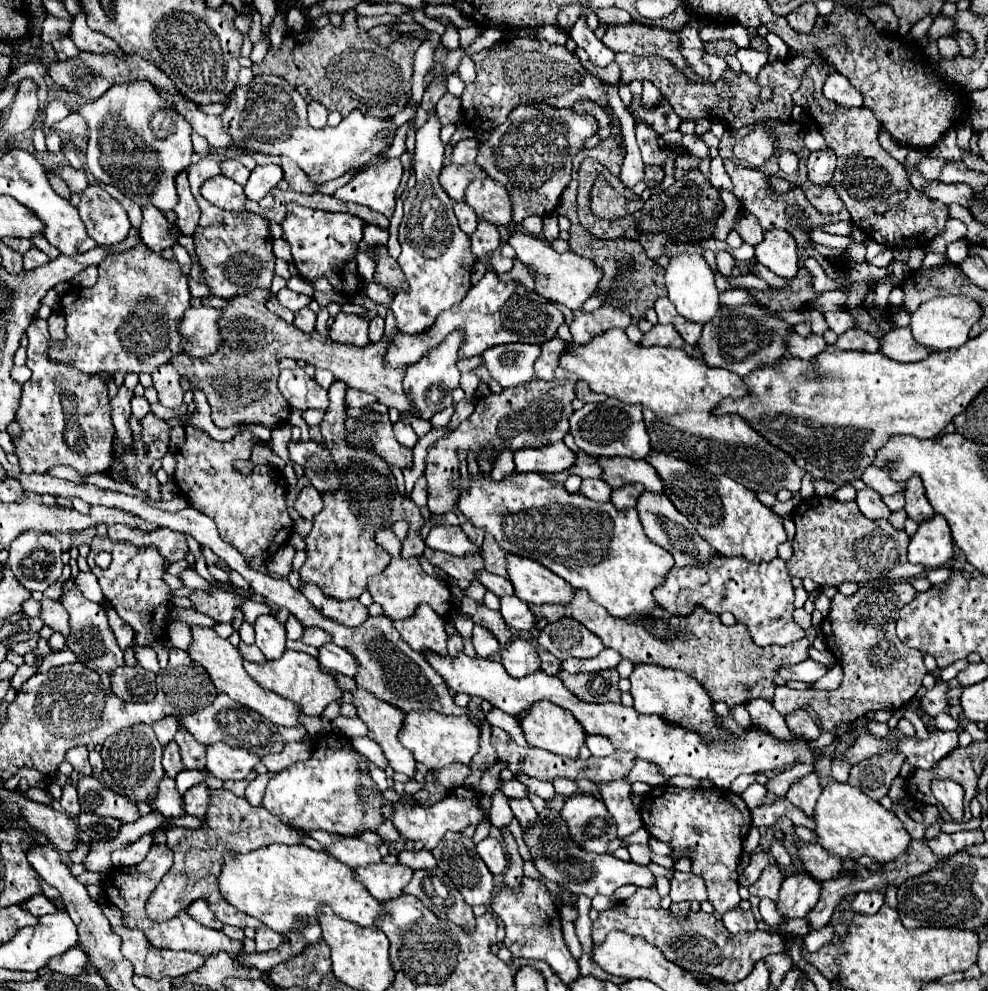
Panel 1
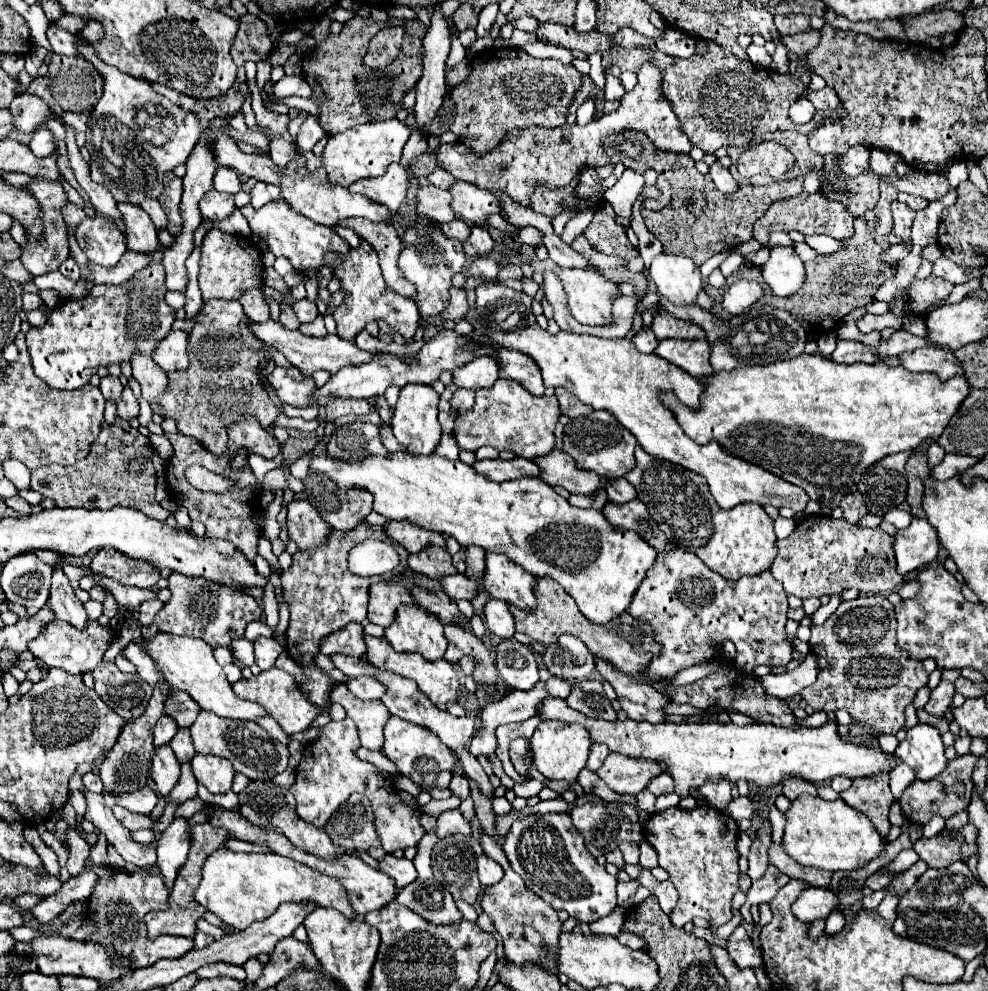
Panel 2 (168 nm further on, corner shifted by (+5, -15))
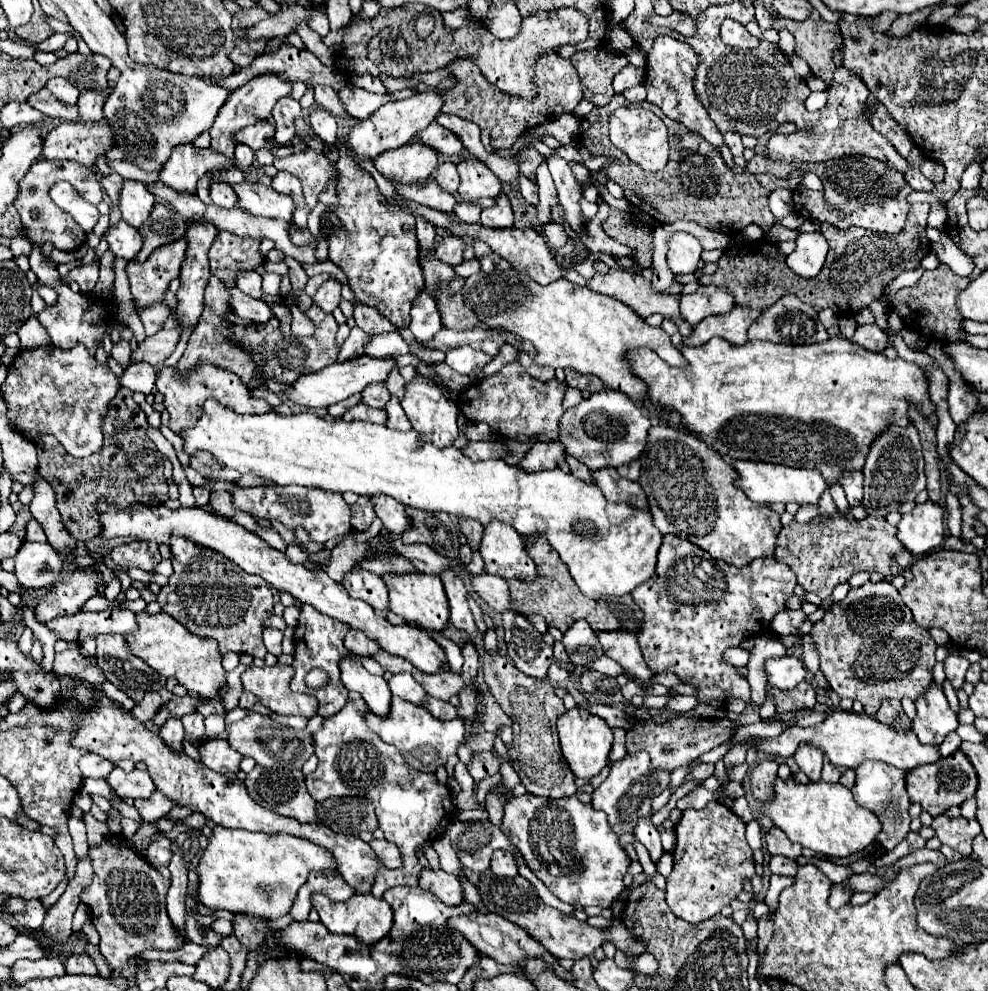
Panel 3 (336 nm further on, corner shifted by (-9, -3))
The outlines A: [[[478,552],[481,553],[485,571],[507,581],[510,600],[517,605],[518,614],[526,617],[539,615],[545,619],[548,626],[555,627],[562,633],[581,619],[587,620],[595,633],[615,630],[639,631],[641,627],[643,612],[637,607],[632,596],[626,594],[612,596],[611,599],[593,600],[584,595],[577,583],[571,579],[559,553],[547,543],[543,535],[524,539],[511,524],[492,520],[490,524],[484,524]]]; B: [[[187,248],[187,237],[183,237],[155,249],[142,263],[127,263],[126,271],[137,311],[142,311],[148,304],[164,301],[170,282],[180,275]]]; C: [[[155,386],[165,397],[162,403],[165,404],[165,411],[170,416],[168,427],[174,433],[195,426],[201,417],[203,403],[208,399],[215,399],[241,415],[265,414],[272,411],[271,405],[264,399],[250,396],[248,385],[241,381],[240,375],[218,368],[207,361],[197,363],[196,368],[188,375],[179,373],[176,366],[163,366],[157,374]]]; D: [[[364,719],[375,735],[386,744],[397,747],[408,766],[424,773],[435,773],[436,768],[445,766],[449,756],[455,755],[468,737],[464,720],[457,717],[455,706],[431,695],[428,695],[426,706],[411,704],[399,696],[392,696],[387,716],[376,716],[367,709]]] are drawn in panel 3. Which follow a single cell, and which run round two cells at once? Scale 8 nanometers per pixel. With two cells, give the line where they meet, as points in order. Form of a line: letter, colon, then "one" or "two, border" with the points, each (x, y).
A: two, border (524, 539), (524, 548), (534, 564), (536, 575), (530, 581), (518, 578), (507, 581)
B: one
C: one
D: two, border (423, 706), (438, 719), (447, 720), (456, 717)

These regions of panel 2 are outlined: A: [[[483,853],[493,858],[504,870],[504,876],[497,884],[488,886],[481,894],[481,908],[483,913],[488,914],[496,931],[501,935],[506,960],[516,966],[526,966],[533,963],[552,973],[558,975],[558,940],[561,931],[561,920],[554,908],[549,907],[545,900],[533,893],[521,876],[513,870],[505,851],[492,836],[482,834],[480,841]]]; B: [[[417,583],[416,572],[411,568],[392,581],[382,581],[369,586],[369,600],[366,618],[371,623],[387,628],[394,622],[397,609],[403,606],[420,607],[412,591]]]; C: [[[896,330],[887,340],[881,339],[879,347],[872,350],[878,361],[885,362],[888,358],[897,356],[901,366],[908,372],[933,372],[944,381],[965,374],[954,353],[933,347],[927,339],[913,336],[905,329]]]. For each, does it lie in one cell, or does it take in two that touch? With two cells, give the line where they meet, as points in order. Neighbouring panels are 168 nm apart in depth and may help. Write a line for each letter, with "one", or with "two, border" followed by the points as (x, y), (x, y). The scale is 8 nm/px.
A: one
B: one
C: two, border (932, 345), (902, 350), (896, 355)

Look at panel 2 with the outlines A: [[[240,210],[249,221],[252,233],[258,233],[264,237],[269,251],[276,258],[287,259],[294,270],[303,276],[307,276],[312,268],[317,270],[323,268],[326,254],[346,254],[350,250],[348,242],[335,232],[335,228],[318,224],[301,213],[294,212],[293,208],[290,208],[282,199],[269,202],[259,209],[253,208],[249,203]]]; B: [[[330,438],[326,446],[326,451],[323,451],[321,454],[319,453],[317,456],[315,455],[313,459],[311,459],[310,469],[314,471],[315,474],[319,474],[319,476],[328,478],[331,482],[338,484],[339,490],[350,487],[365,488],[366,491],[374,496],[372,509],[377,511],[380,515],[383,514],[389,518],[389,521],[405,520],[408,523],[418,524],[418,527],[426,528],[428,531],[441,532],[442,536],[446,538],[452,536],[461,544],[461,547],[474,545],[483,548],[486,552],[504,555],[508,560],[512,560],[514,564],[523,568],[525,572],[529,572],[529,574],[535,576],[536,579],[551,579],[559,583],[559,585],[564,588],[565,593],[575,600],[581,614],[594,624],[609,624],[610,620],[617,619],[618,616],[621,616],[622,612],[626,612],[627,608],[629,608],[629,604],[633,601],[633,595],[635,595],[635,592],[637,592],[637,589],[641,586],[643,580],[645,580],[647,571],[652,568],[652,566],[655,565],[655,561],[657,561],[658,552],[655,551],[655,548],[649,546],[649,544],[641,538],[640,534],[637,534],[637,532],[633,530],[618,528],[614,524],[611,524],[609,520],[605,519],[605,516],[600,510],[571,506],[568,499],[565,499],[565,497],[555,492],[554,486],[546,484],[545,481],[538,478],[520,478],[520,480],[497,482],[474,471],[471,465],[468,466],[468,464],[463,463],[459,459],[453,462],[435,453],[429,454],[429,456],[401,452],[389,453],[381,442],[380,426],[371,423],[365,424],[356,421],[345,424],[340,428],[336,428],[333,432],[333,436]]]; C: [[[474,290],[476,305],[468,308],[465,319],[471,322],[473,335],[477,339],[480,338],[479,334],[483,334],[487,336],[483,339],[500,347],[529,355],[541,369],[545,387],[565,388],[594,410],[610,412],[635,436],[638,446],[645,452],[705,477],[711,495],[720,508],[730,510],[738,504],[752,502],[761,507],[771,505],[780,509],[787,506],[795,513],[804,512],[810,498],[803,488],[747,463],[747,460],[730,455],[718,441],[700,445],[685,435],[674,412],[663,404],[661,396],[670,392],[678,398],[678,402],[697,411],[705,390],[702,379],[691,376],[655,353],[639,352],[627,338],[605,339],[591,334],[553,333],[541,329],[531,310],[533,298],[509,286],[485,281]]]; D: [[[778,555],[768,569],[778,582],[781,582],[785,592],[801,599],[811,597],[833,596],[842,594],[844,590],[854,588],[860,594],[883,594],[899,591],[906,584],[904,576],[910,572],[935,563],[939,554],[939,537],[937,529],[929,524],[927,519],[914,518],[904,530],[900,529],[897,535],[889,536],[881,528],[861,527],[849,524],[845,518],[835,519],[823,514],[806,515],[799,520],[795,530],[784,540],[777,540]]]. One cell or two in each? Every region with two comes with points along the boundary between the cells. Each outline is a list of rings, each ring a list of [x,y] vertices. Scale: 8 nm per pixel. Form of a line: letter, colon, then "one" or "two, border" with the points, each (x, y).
A: one
B: two, border (326, 450), (331, 456), (348, 461), (359, 461), (368, 455), (387, 456), (390, 454)
C: one
D: two, border (894, 536), (892, 548), (896, 564), (895, 569), (903, 576)

